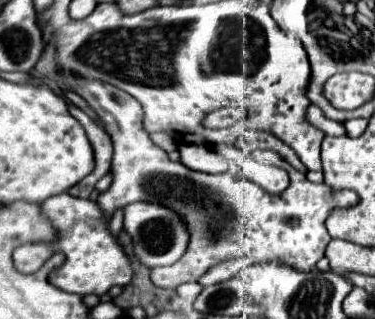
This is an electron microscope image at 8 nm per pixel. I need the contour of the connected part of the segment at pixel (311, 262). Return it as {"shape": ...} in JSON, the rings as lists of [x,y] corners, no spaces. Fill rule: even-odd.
{"shape":[[[59,71],[57,79],[89,103],[113,141],[113,183],[97,199],[105,215],[111,217],[115,209],[135,201],[149,201],[173,207],[189,225],[191,241],[187,253],[173,265],[151,271],[151,281],[157,287],[175,289],[181,283],[197,281],[211,265],[231,257],[243,257],[251,265],[261,261],[283,261],[301,271],[313,269],[331,241],[325,229],[325,219],[331,209],[351,207],[359,201],[357,193],[351,189],[333,193],[325,183],[315,185],[307,181],[305,173],[297,171],[275,151],[269,151],[269,165],[285,169],[291,179],[289,187],[279,195],[271,195],[263,187],[247,179],[237,179],[231,173],[207,175],[191,171],[183,163],[169,161],[167,153],[151,141],[143,127],[141,103],[127,91],[105,81],[73,77],[67,71]]]}

